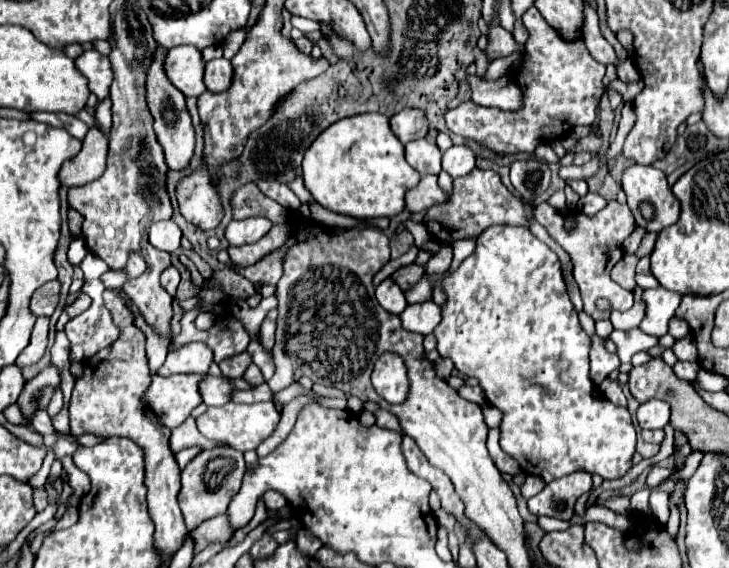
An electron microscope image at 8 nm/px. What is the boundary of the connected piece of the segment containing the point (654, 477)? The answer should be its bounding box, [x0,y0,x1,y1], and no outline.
[646,467,676,487]

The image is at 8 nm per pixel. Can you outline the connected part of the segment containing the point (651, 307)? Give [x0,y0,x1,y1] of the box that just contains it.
[641,288,681,338]

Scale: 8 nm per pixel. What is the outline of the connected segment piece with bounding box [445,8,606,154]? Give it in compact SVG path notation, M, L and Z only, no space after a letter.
M529 8L523 16L523 24L529 32L527 44L525 44L525 52L523 52L523 60L519 66L513 68L513 72L509 72L509 78L519 86L521 94L523 94L523 106L519 110L501 110L501 108L487 108L487 106L479 106L475 102L463 102L457 108L449 110L445 114L445 122L447 128L453 134L459 134L467 140L475 140L477 144L493 150L495 154L533 154L535 148L541 142L551 142L551 140L563 140L569 136L569 132L575 126L587 126L593 124L597 118L597 106L599 100L605 92L603 86L603 76L606 73L606 65L599 64L585 48L583 40L575 40L569 42L565 40L553 26L549 26L545 22L545 18L539 14L537 8Z

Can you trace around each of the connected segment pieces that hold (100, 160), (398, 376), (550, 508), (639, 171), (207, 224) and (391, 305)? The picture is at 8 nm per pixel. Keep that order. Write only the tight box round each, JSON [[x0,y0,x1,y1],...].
[[59,126,107,188],[373,354,407,402],[529,472,591,520],[621,164,679,232],[177,172,223,230],[375,278,407,314]]

